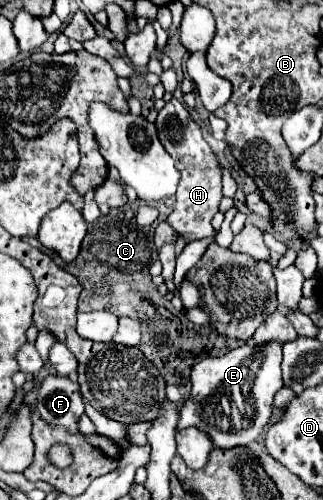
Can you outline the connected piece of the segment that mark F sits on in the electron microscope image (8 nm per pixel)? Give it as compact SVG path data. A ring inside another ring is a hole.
M49 375L39 387L37 401L37 411L45 423L61 425L69 433L79 431L79 417L85 411L79 383L73 383L67 377Z

